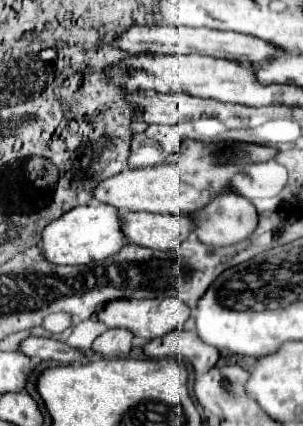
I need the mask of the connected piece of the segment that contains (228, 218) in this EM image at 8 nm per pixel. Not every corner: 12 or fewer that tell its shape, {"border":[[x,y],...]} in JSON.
{"border":[[222,193],[190,213],[194,235],[214,247],[250,237],[254,205]]}

